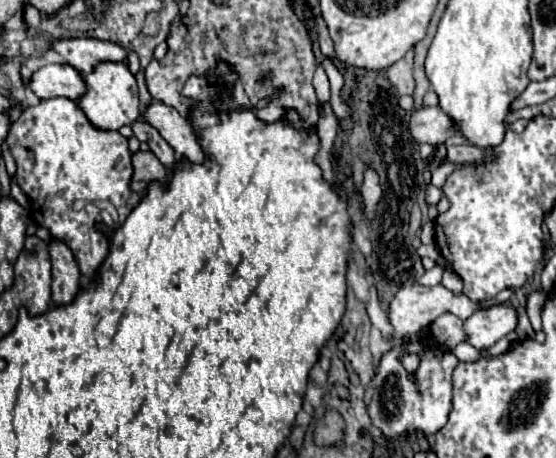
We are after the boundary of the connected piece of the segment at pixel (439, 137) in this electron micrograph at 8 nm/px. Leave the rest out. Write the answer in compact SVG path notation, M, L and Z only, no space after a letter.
M439 106L433 108L421 108L411 116L409 122L411 128L411 136L419 142L419 144L443 144L451 134L453 134L453 124L449 124L449 116L445 116L445 112L441 112Z

